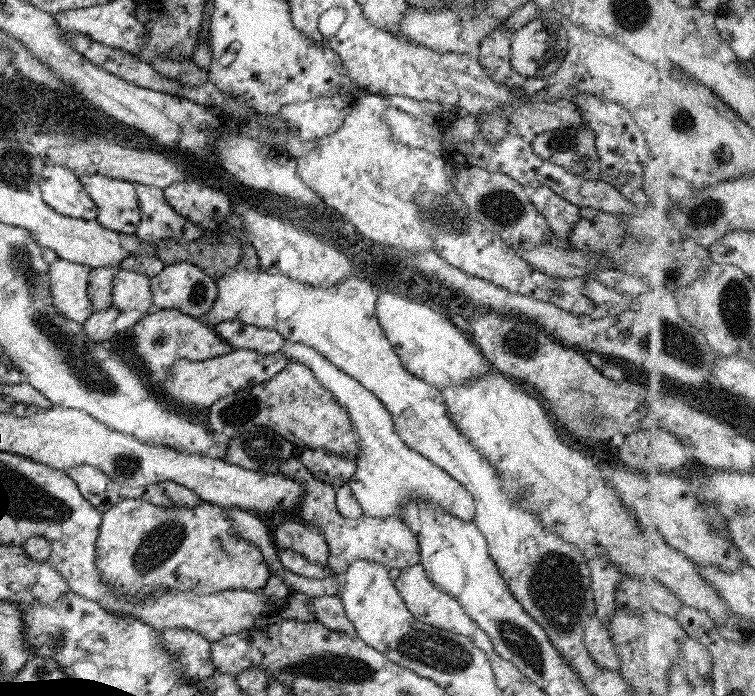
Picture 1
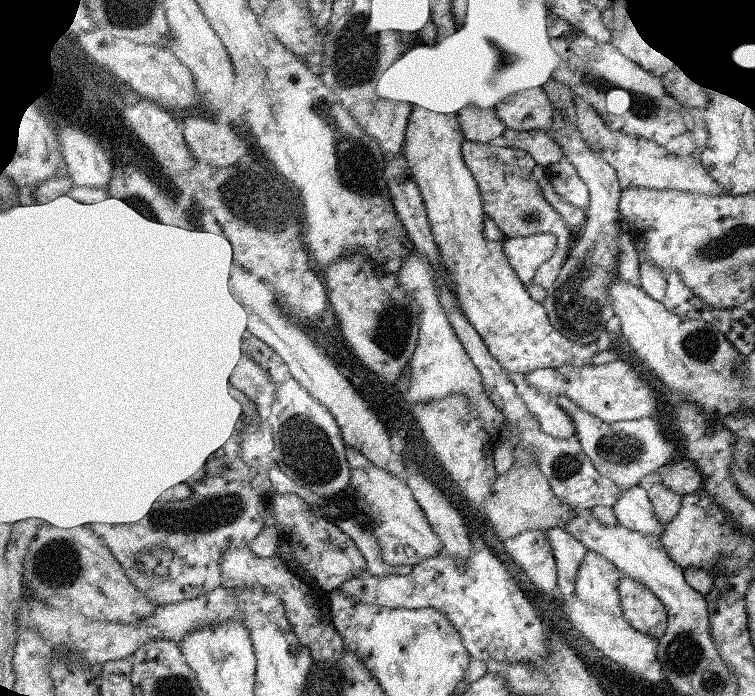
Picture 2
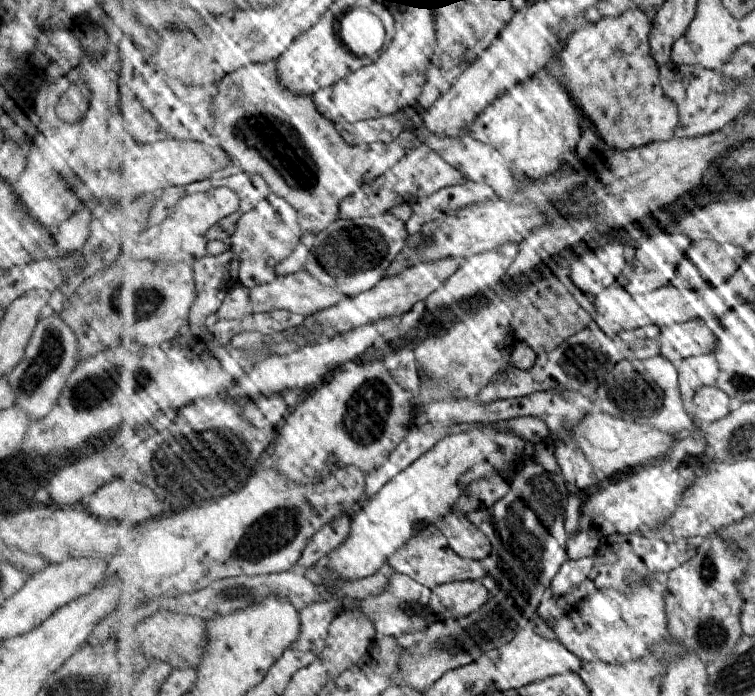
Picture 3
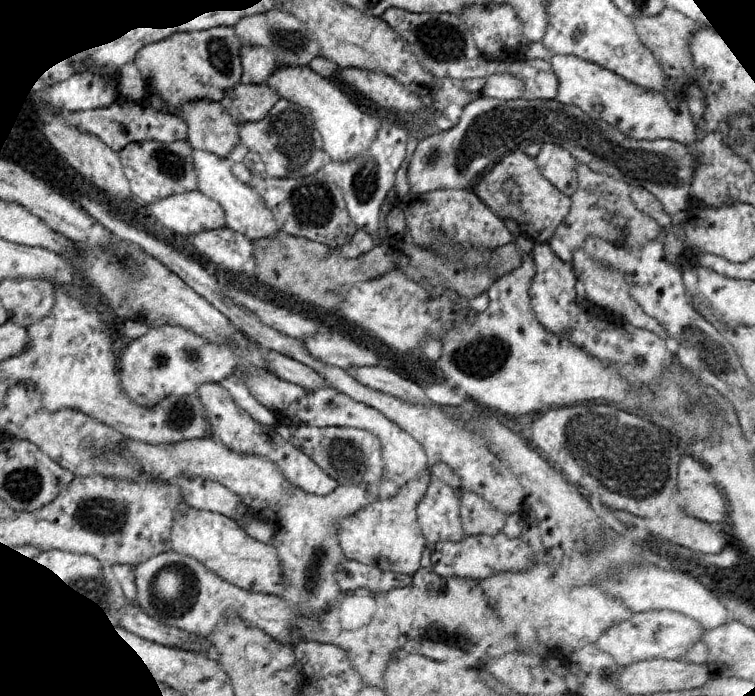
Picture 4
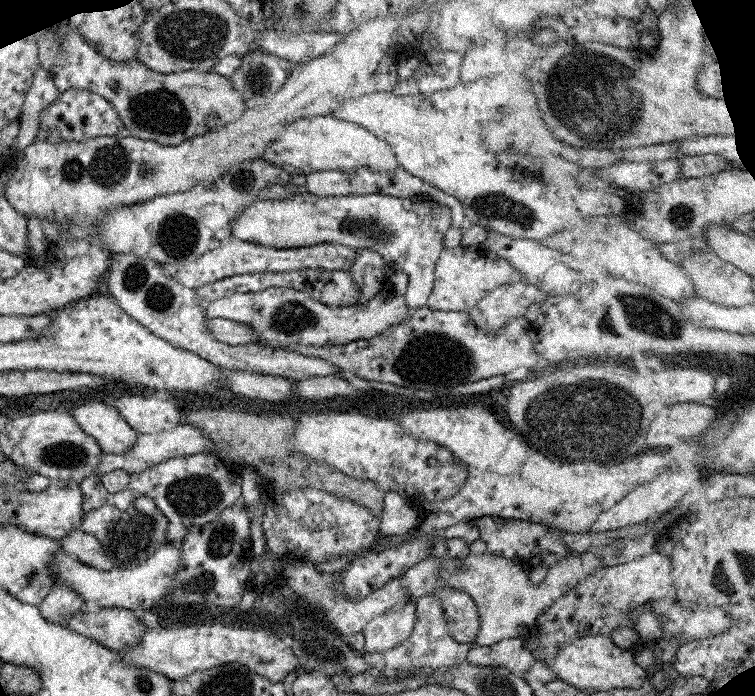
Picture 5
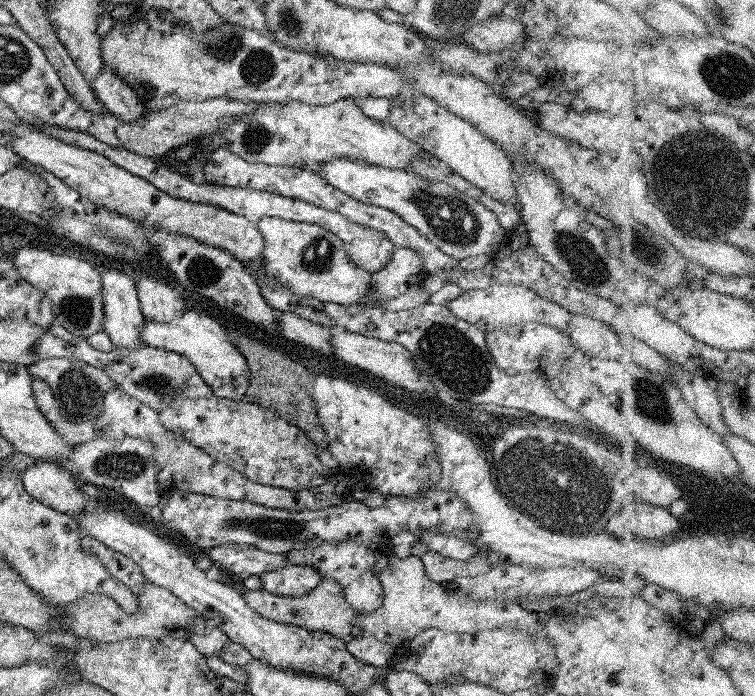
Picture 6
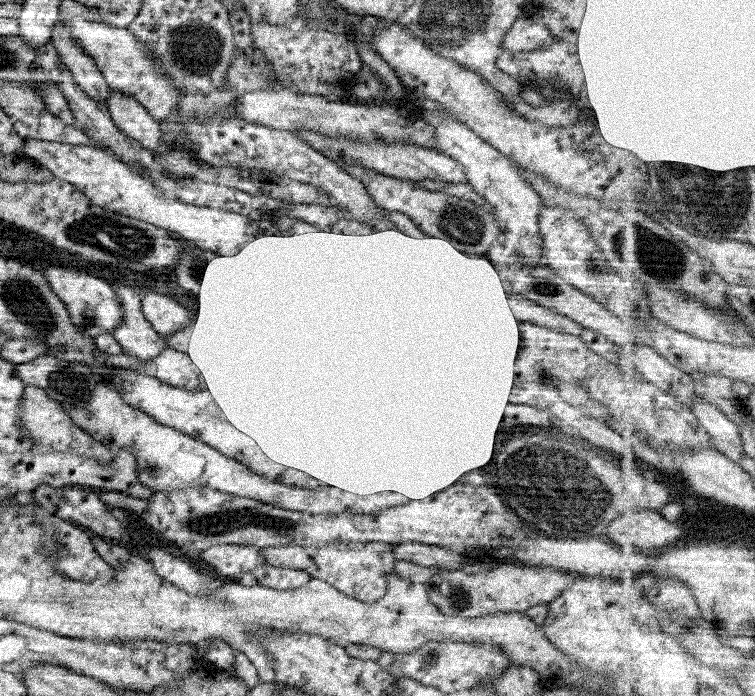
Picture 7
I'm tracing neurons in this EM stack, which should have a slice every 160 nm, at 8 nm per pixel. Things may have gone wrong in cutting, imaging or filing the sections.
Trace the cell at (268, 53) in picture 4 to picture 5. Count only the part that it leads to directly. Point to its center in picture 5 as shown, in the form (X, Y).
(61, 601)

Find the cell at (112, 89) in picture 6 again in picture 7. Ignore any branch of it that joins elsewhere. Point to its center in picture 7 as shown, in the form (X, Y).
(132, 120)

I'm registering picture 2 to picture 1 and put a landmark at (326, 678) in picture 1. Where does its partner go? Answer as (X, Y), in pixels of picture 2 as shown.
(599, 70)

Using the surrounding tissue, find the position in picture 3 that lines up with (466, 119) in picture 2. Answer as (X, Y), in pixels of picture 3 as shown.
(346, 622)

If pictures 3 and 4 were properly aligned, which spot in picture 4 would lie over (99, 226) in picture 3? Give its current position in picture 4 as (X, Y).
(485, 680)

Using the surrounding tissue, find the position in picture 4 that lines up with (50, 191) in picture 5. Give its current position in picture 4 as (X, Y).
(44, 392)

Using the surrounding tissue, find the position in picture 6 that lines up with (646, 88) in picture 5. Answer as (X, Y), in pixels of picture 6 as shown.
(746, 196)

